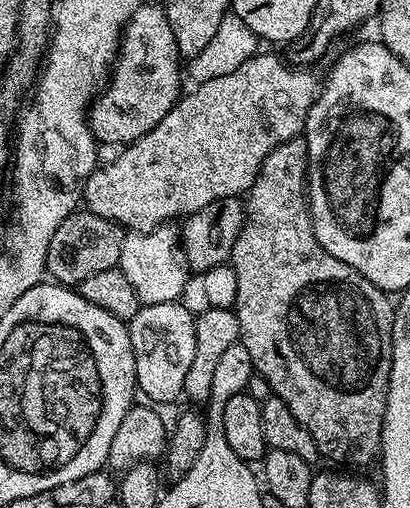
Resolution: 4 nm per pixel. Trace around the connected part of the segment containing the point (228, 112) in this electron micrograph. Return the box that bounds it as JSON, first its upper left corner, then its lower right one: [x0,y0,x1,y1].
[83,51,319,233]

